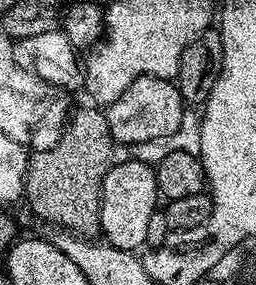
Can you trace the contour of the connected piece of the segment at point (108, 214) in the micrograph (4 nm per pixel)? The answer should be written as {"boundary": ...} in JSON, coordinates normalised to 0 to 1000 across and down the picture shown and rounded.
{"boundary":[[[563,561],[441,572],[398,639],[391,698],[391,814],[418,856],[496,884],[559,874],[578,856],[586,765],[617,740],[609,702],[609,596],[590,572]]]}

